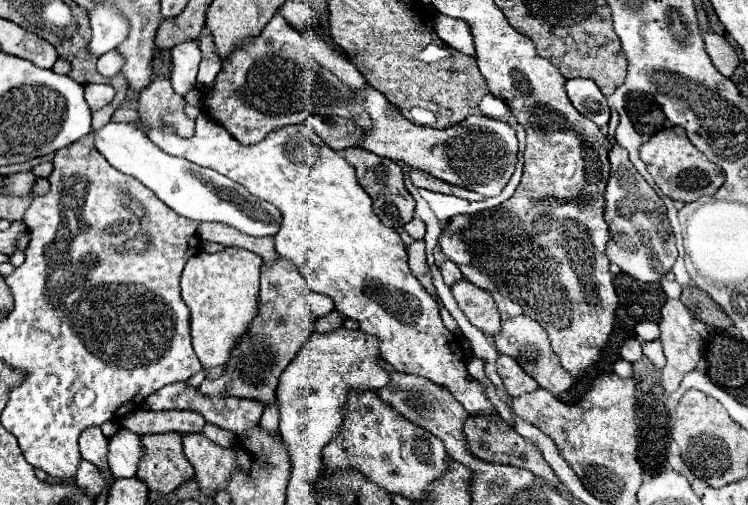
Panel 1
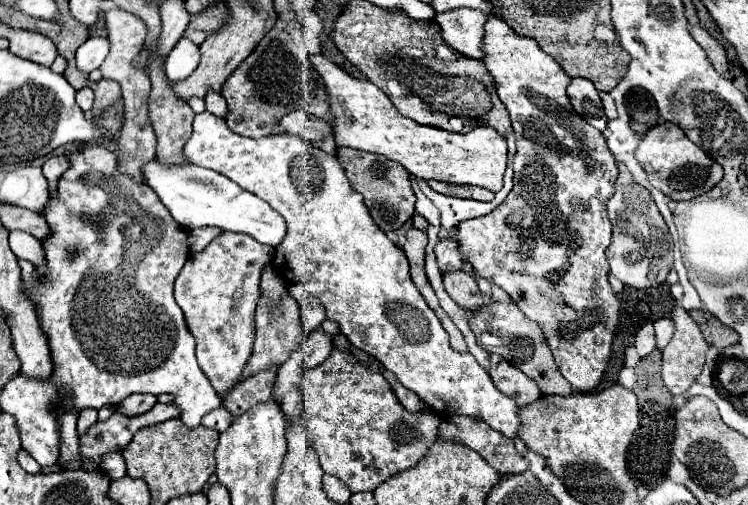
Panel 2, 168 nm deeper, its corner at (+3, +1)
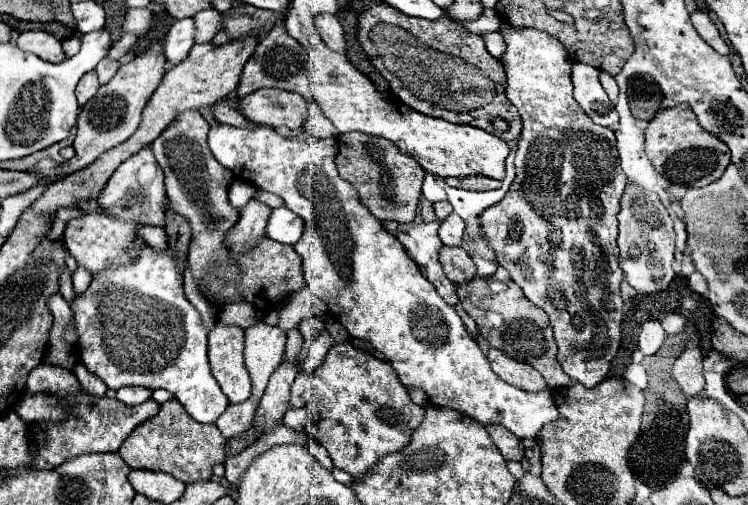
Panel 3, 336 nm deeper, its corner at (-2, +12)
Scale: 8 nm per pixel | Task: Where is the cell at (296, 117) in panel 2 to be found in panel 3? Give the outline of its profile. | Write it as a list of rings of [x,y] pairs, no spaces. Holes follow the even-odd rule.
[[[261,88],[239,102],[243,116],[263,126],[287,126],[289,130],[303,130],[307,120],[307,102],[301,94]]]

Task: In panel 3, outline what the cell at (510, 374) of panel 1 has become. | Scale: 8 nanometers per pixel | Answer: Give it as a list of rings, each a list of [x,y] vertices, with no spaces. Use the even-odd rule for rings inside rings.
[[[491,348],[487,354],[493,372],[503,380],[509,382],[525,392],[543,392],[547,388],[545,378],[529,364],[517,362],[513,358],[509,358],[507,354],[503,354],[497,348]]]

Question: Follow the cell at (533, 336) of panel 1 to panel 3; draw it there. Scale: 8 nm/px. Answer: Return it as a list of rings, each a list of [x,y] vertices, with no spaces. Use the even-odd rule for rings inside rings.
[[[475,276],[473,282],[457,286],[457,294],[465,312],[477,322],[479,334],[493,348],[499,348],[513,360],[519,360],[537,368],[551,388],[565,388],[573,384],[573,380],[563,372],[563,368],[557,362],[557,344],[551,332],[547,314],[535,304],[531,304],[525,298],[523,290],[513,280],[499,284],[499,288],[495,288],[495,284],[489,278]]]

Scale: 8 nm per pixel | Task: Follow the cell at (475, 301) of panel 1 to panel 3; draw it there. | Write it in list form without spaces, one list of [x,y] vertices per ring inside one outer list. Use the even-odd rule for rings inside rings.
[[[441,248],[439,262],[443,264],[443,272],[453,284],[465,284],[467,280],[473,280],[477,266],[469,258],[469,254],[463,248]]]

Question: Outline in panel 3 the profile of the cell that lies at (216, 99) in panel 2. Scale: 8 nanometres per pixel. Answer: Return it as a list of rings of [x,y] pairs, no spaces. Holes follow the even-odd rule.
[[[223,98],[213,106],[213,116],[217,122],[223,124],[231,124],[231,126],[253,126],[249,124],[249,120],[237,112],[237,102],[235,98]]]

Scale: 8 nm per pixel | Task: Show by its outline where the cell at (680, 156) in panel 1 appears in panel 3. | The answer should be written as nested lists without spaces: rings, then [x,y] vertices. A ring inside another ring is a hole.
[[[685,104],[661,110],[649,122],[649,128],[645,132],[645,152],[659,174],[663,174],[673,184],[689,188],[701,188],[719,180],[731,158],[729,148],[713,134],[705,132],[697,124],[693,110],[685,108]]]

